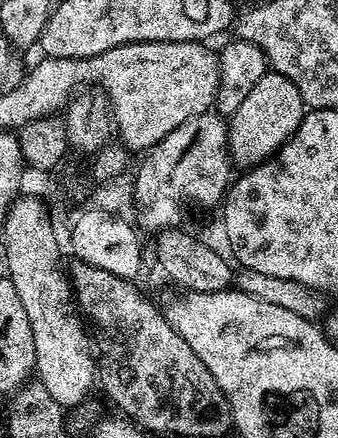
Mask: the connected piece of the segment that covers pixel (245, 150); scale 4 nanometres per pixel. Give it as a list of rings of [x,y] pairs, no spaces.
[[[272,70],[266,71],[259,82],[243,98],[239,110],[228,117],[227,127],[229,130],[228,149],[232,163],[242,164],[242,169],[248,170],[255,164],[262,164],[273,153],[280,150],[282,144],[295,134],[295,130],[301,125],[305,117],[307,105],[299,94],[295,82],[283,78],[283,74]]]

